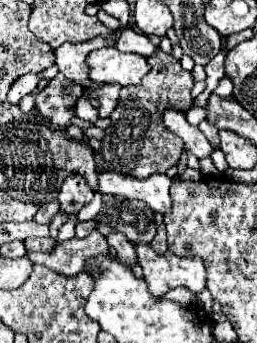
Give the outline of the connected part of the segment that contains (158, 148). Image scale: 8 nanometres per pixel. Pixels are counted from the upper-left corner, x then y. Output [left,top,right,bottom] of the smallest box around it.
[102,48,194,180]

